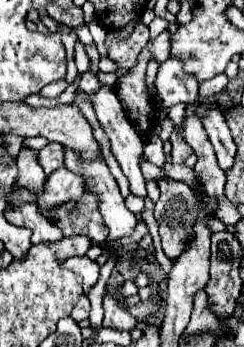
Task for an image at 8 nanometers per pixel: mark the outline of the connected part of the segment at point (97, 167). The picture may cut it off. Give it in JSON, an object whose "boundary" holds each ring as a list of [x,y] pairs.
{"boundary":[[[64,148],[64,166],[76,174],[84,176],[84,188],[98,198],[98,206],[104,218],[104,224],[110,228],[108,240],[118,240],[134,232],[136,216],[124,206],[118,184],[110,174],[104,160],[80,160],[72,148]]]}

